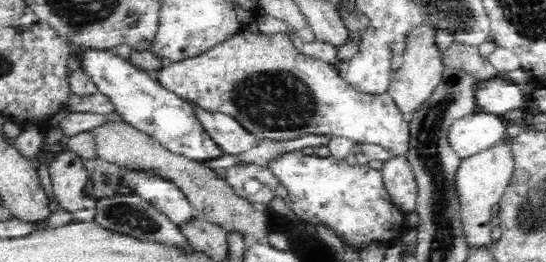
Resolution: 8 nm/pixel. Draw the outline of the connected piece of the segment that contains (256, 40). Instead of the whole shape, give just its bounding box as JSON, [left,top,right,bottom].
[152,27,410,157]

